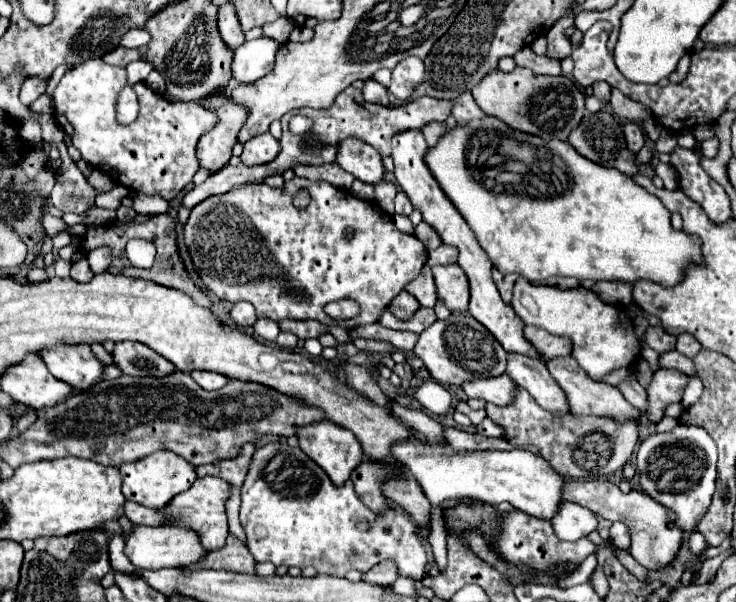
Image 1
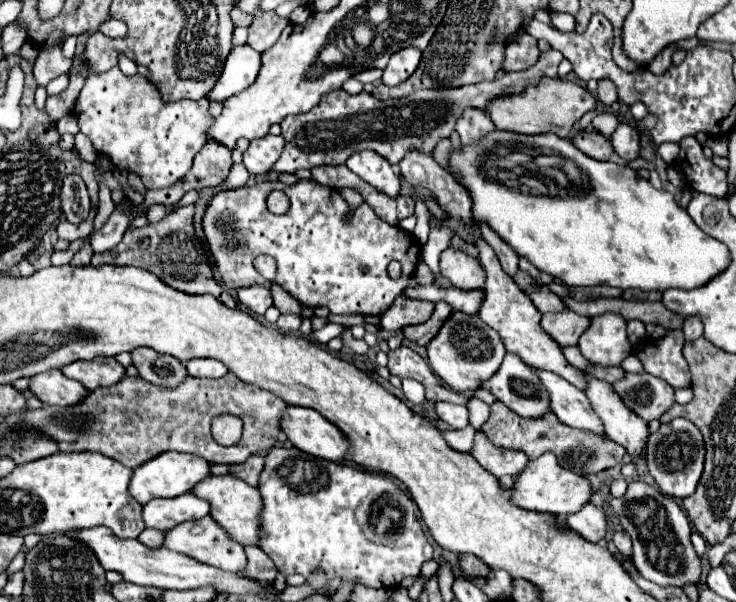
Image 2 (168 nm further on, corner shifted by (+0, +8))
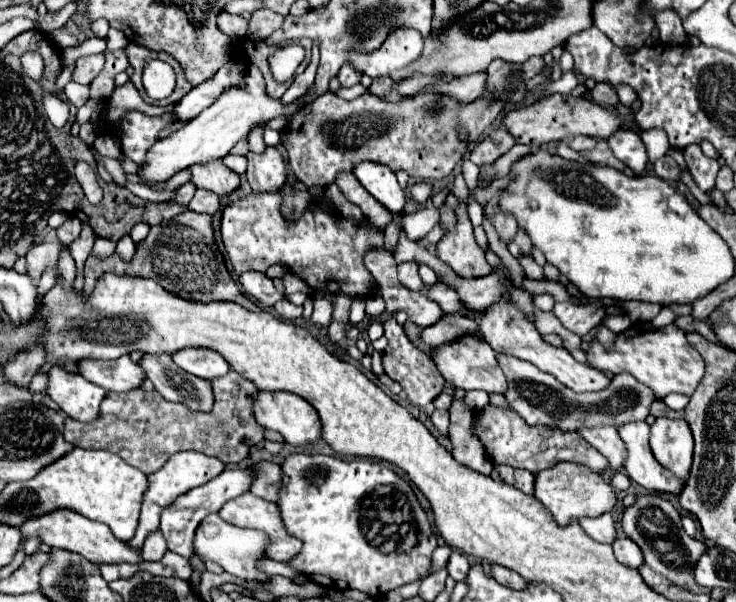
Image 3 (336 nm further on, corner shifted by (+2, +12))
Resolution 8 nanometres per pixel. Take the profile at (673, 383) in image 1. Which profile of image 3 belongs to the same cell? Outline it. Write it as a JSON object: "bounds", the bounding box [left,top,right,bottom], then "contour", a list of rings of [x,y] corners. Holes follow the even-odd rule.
{"bounds":[498,354,656,430],"contour":[[[498,354],[498,364],[506,376],[506,382],[510,388],[506,390],[506,400],[514,412],[518,412],[526,424],[544,424],[560,430],[578,430],[582,424],[592,426],[592,424],[626,424],[634,420],[646,420],[650,414],[650,406],[656,400],[654,392],[642,382],[638,382],[632,374],[622,372],[616,374],[610,382],[610,388],[598,390],[598,392],[584,392],[576,394],[564,384],[560,384],[554,376],[538,370],[534,364],[514,358],[510,354]]]}

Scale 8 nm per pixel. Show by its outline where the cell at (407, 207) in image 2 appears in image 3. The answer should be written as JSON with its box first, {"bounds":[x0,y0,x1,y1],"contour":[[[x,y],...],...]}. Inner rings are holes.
{"bounds":[384,214,402,252],"contour":[[[394,214],[392,222],[390,222],[390,224],[386,226],[386,230],[384,230],[384,236],[386,236],[386,248],[388,248],[390,252],[394,252],[396,244],[398,244],[398,238],[400,238],[400,224],[398,224],[400,218],[402,218],[402,214]]]}

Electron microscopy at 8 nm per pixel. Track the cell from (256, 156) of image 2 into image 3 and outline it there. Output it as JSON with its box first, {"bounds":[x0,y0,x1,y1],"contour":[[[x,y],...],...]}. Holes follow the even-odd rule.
{"bounds":[246,146,286,192],"contour":[[[266,146],[262,154],[248,152],[246,178],[254,192],[274,192],[286,182],[286,166],[282,154],[274,146]]]}

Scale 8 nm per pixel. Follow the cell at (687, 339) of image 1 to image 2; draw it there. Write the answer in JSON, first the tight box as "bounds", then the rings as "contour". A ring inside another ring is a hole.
{"bounds":[682,316,702,340],"contour":[[[688,316],[686,318],[686,322],[684,322],[684,328],[682,328],[682,332],[684,332],[684,336],[686,336],[686,340],[696,340],[696,338],[700,338],[702,336],[702,322],[694,316]]]}

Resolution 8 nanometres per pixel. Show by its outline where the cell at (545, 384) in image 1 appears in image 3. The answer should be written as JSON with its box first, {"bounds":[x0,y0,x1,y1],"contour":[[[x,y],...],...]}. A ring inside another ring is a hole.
{"bounds":[578,426,624,470],"contour":[[[594,426],[594,428],[578,428],[578,434],[598,448],[608,460],[610,460],[610,470],[620,470],[624,464],[624,444],[622,438],[618,436],[614,426]]]}

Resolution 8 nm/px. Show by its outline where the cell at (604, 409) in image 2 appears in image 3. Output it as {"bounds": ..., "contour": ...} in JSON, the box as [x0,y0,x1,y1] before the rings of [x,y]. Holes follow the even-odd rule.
{"bounds":[618,422,682,494],"contour":[[[646,422],[622,424],[618,428],[618,434],[626,444],[624,470],[634,482],[638,482],[648,492],[680,494],[682,484],[678,484],[678,480],[674,480],[670,472],[662,470],[660,464],[652,456],[652,450],[648,444],[650,426]]]}

